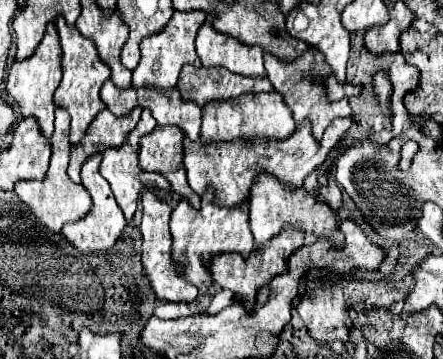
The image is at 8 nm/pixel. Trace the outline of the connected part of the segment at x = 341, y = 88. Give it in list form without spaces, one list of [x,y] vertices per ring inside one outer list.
[[[329,75],[329,77],[325,79],[325,83],[327,83],[327,91],[329,91],[329,99],[331,99],[331,101],[343,99],[343,97],[347,95],[345,85],[343,85],[343,83],[339,83],[339,81],[335,81],[335,77],[333,77],[333,75]]]

